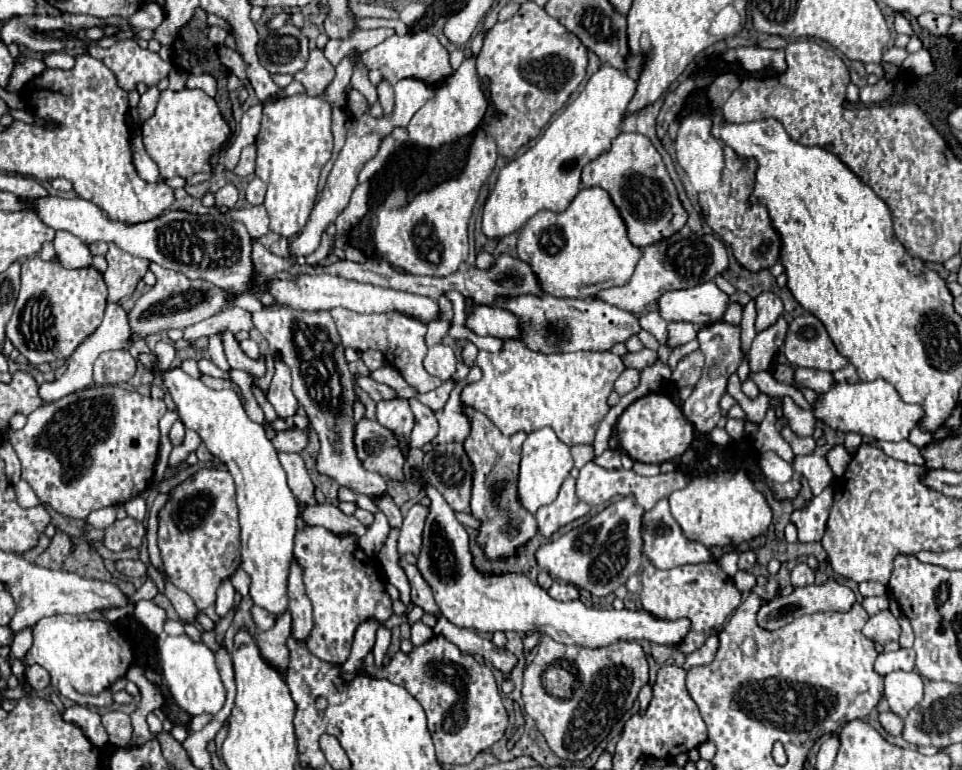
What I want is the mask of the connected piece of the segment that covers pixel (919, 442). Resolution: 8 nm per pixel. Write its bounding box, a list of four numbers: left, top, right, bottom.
[908,429,933,448]

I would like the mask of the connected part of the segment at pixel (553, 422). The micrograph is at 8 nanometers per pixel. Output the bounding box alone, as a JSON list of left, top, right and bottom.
[461,339,625,447]

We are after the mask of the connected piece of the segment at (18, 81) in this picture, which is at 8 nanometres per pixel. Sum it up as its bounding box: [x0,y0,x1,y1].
[7,57,47,91]

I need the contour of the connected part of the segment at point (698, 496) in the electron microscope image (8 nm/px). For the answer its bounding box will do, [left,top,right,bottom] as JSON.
[669,471,773,547]

